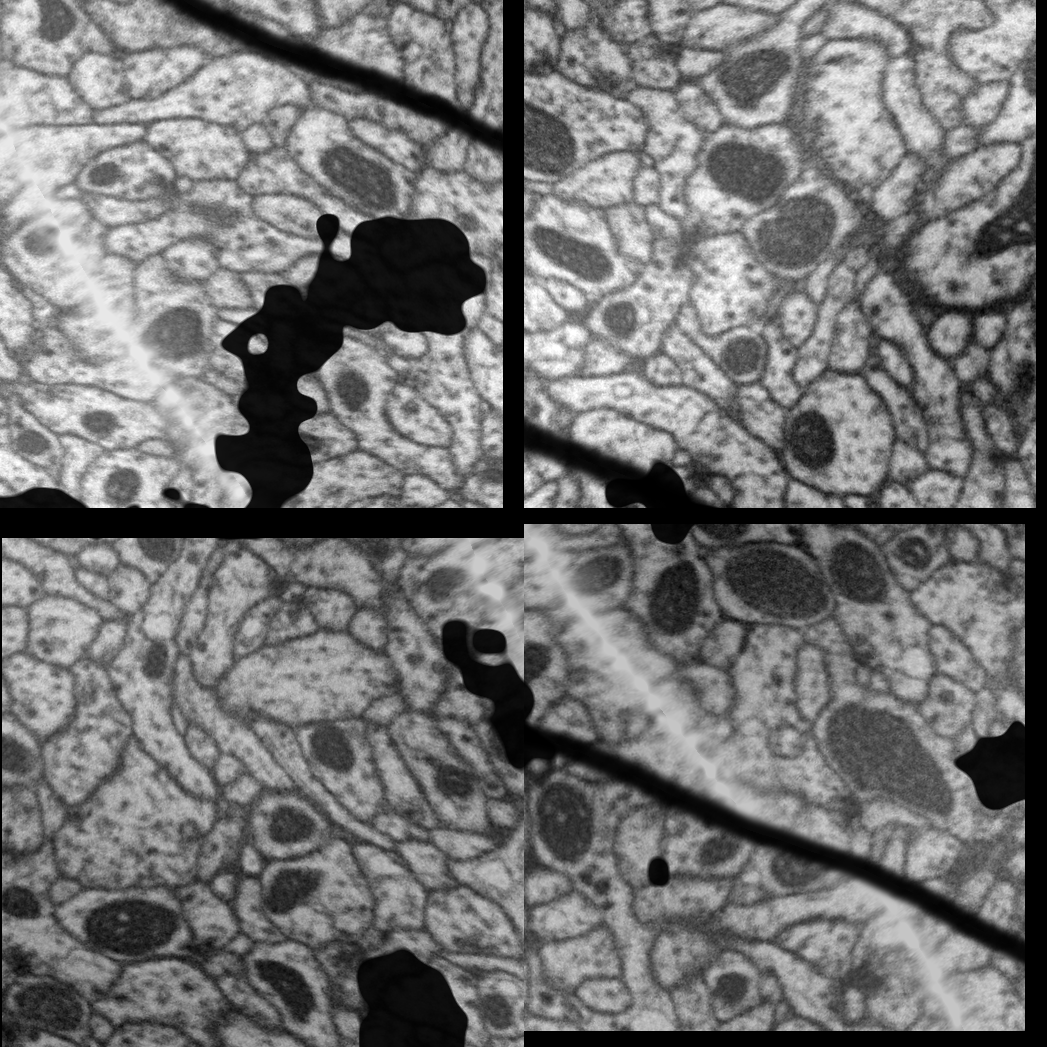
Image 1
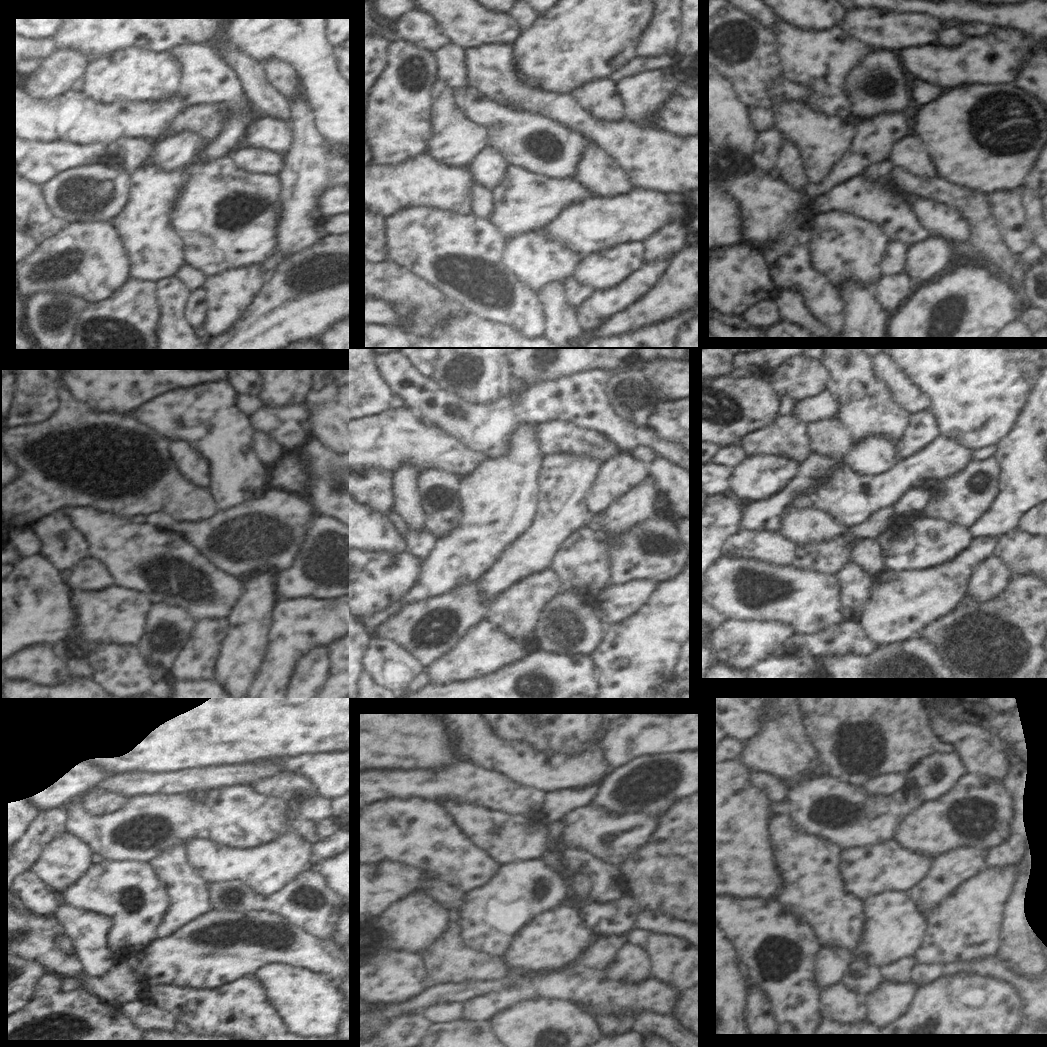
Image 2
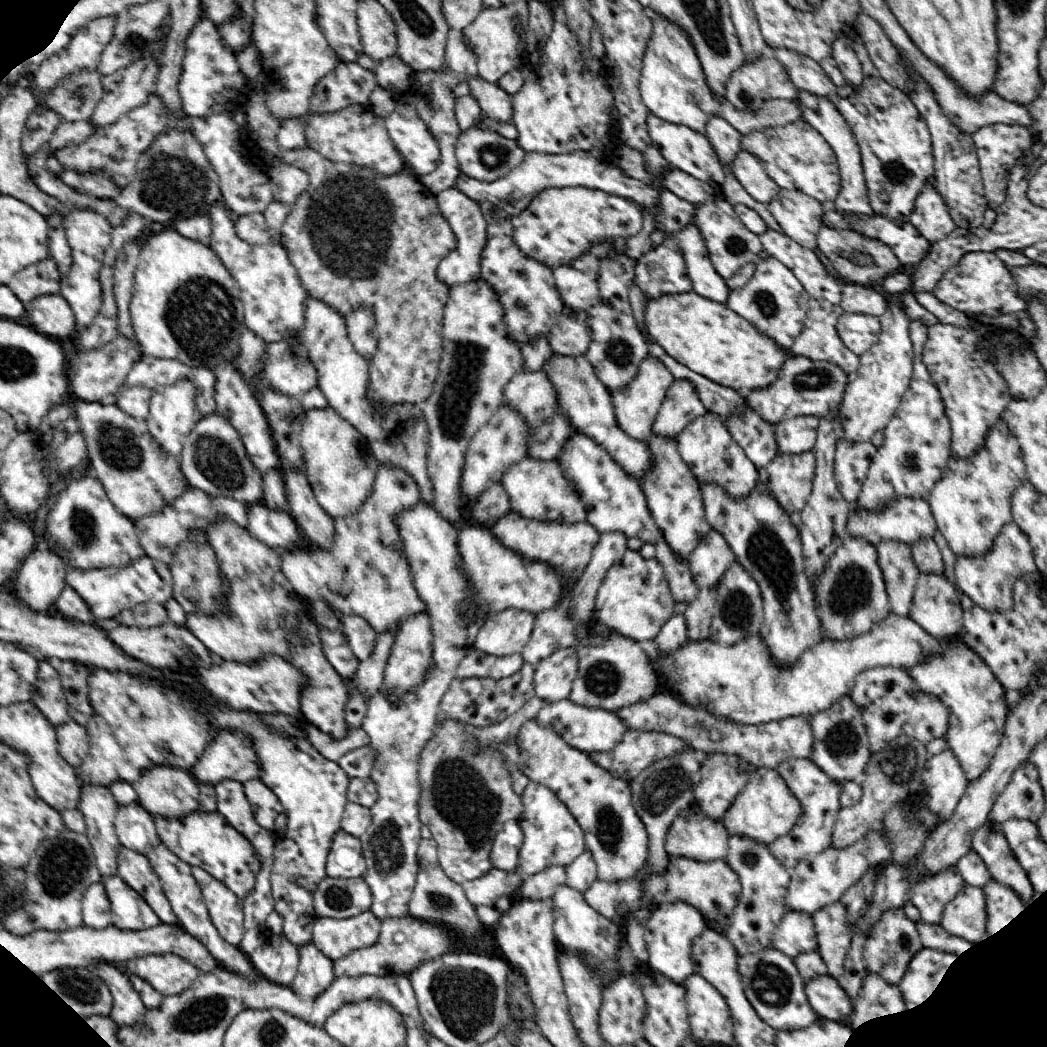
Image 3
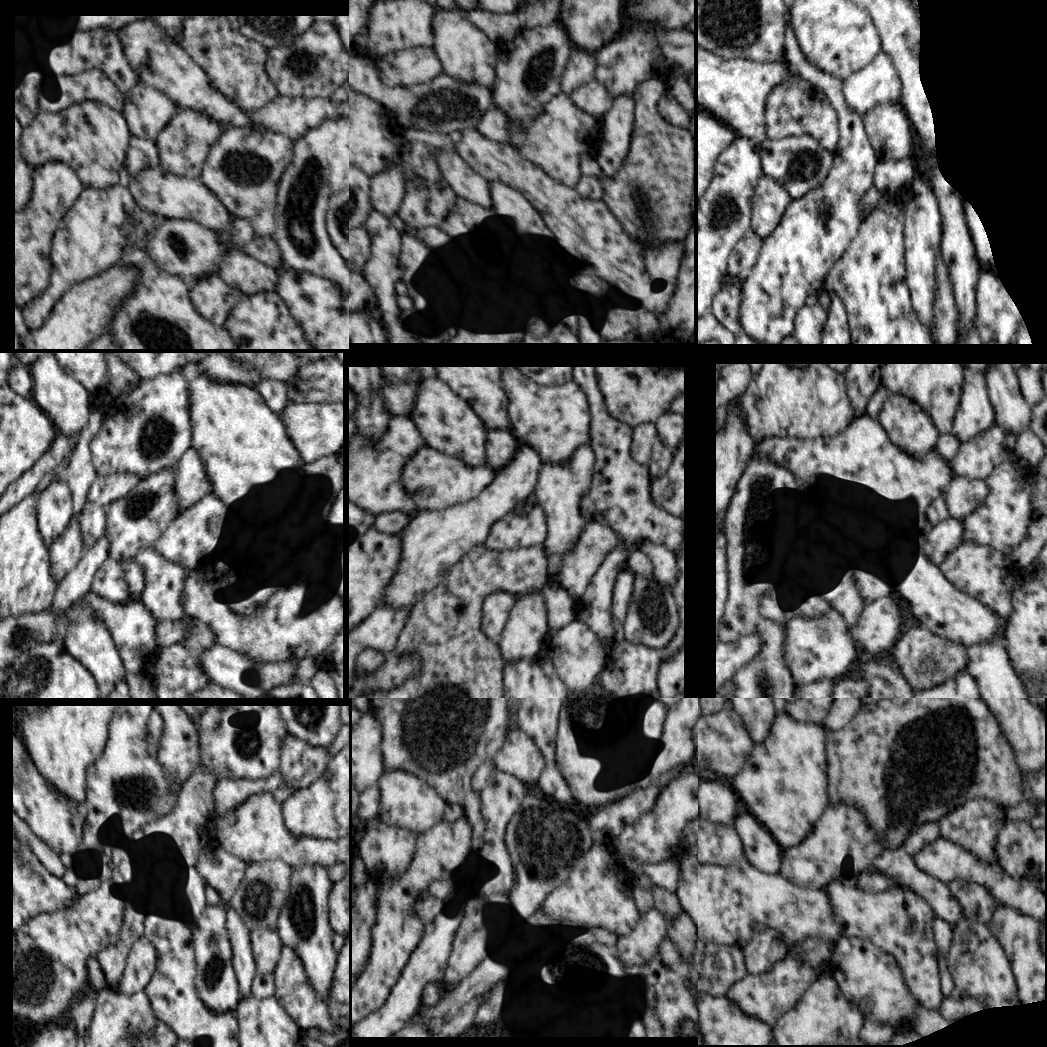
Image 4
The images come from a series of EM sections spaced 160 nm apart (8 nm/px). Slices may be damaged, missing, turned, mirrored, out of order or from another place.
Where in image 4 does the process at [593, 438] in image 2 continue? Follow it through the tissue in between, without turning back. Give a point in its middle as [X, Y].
[319, 60]

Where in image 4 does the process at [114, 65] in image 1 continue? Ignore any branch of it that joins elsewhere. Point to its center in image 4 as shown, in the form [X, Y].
[381, 627]

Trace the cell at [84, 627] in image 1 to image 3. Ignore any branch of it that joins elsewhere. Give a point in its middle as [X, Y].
[990, 584]

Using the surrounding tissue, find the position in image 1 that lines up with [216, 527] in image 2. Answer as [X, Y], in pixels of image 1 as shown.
[816, 619]

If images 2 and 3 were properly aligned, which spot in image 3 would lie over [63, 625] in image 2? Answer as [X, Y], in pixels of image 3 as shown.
[308, 815]

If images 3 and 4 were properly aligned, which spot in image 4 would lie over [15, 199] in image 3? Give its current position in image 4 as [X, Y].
[688, 913]

